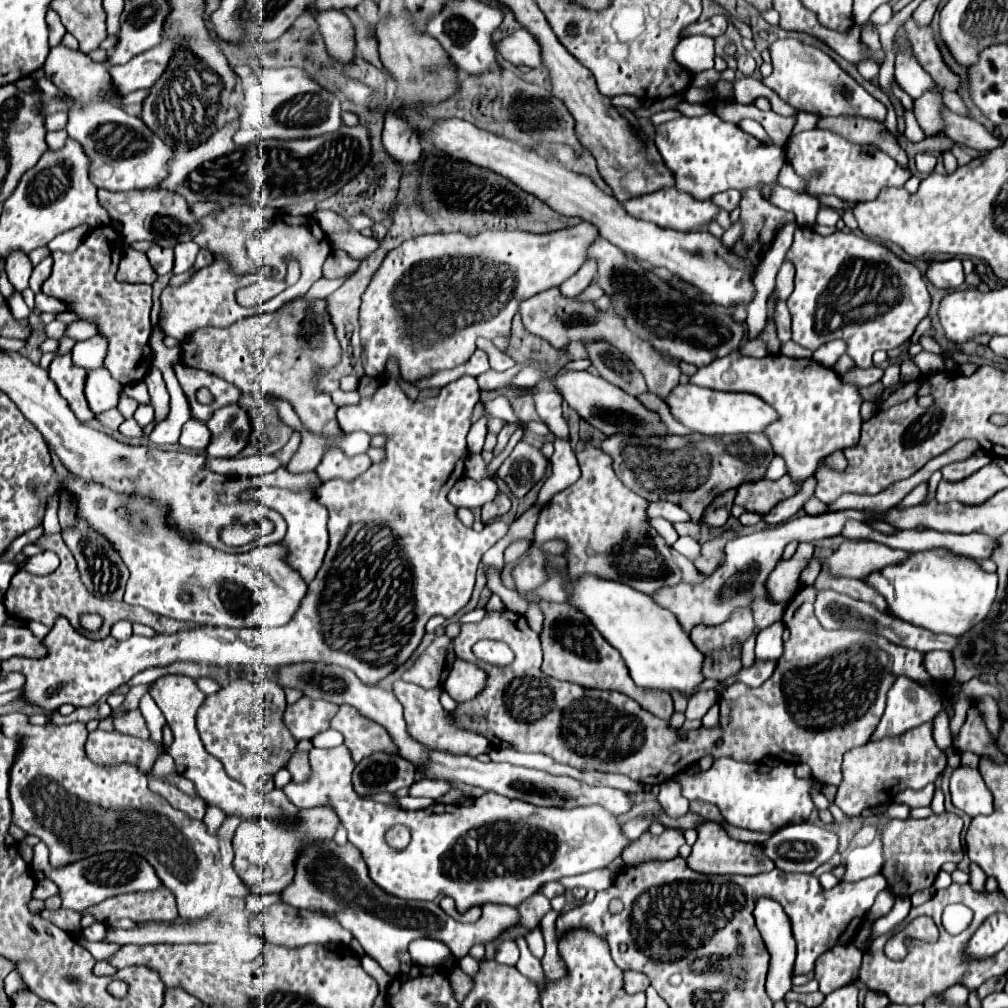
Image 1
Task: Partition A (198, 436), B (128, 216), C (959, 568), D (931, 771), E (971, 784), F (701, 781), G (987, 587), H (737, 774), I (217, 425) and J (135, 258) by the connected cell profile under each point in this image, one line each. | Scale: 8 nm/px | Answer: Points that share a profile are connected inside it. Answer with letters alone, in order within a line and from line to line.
A
B
C G
D
E
F H
I
J

